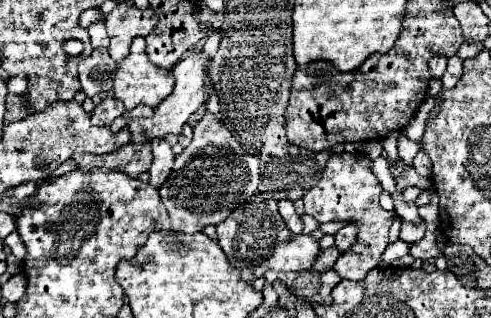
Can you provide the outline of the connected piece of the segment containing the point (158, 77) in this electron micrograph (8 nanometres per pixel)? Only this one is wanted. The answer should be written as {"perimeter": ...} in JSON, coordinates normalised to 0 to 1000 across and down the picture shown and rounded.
{"perimeter":[[[277,116],[269,129],[265,173],[240,198],[240,217],[232,236],[232,311],[248,318],[257,343],[273,343],[285,324],[318,336],[334,305],[342,305],[342,292],[350,292],[350,267],[354,267],[350,230],[301,192],[293,160],[293,116]]]}

